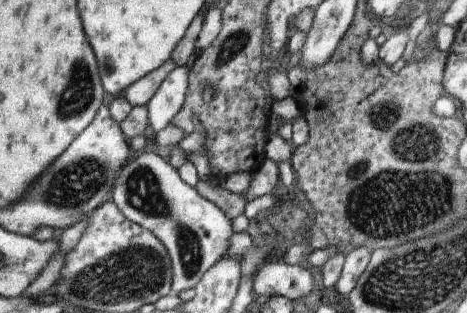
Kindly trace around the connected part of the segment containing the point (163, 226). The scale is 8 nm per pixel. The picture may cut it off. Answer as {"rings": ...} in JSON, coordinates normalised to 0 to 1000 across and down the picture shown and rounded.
{"rings":[[[308,486],[274,514],[251,550],[236,636],[283,712],[330,744],[355,792],[370,859],[366,936],[381,942],[418,917],[439,866],[475,827],[493,789],[497,706],[452,642],[433,629],[420,601],[398,591],[355,505]]]}

